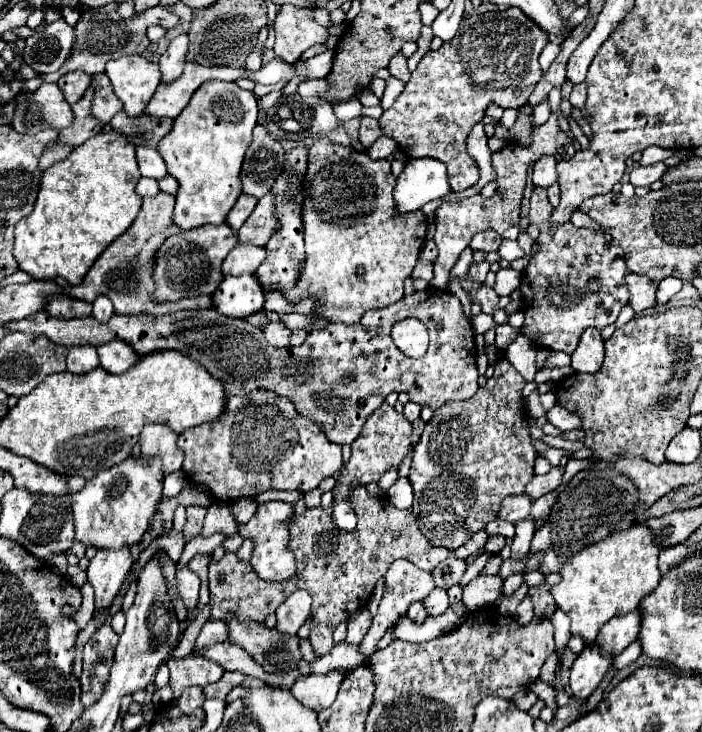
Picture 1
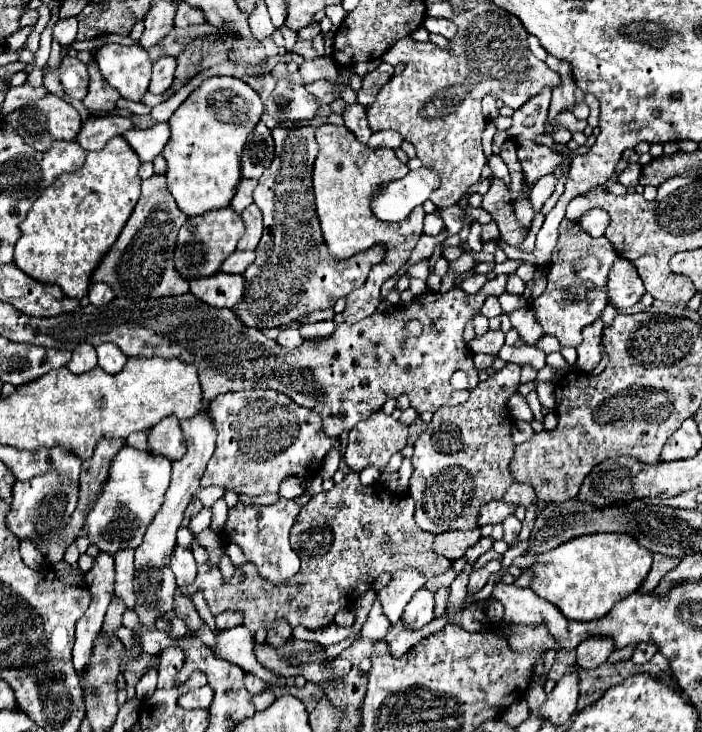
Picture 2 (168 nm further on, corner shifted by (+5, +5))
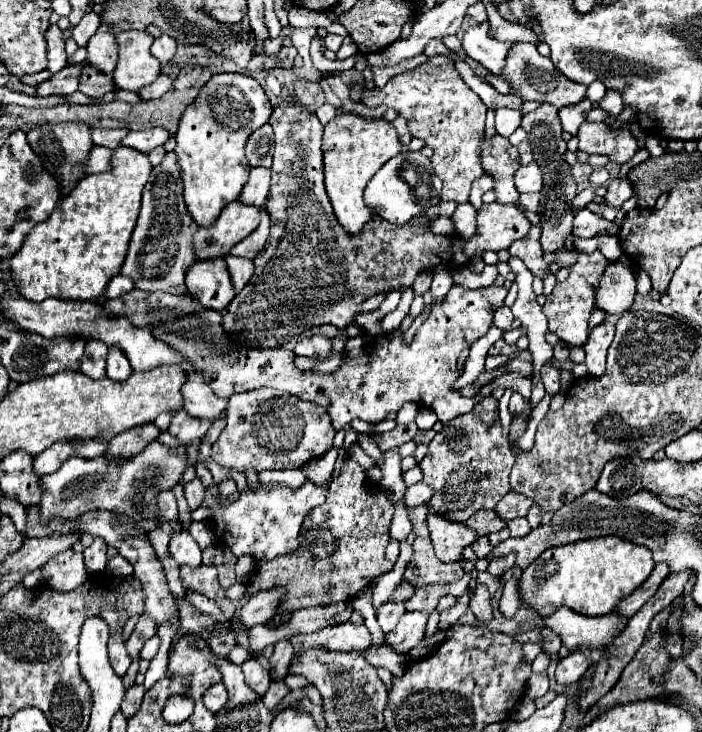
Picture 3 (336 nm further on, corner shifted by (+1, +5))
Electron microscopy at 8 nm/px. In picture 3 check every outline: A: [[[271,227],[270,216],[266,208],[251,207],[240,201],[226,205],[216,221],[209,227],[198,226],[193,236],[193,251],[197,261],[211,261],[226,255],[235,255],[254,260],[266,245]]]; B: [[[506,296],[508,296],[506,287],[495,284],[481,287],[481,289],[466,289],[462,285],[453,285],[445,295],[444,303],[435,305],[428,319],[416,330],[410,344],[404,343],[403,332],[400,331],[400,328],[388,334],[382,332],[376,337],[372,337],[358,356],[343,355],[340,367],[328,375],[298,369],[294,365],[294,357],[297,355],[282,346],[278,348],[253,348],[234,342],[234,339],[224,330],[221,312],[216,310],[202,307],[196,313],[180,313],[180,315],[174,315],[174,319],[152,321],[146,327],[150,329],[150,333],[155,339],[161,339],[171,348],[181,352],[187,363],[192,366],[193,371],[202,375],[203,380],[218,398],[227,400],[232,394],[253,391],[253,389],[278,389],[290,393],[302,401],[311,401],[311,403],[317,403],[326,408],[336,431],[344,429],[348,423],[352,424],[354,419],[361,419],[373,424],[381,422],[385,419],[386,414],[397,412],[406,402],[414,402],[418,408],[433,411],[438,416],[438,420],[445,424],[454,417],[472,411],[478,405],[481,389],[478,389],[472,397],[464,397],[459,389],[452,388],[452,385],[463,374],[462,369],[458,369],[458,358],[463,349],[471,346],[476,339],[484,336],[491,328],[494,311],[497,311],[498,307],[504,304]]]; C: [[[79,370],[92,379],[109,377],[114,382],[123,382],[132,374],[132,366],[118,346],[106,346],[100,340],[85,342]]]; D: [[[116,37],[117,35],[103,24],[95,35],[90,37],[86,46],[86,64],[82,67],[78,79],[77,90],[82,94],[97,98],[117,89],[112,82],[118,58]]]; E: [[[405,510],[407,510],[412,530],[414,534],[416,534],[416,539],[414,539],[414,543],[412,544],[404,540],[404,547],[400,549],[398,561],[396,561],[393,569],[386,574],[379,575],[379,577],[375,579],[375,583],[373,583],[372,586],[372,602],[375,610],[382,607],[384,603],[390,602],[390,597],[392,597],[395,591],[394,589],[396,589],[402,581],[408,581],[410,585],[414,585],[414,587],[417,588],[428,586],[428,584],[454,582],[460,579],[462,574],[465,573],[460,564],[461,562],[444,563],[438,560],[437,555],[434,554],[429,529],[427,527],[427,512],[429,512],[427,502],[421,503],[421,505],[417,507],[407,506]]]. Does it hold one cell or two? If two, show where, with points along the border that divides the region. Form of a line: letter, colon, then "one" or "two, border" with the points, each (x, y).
A: two, border (261, 208), (259, 210), (257, 226), (242, 238), (229, 251), (230, 253)
B: one
C: two, border (109, 346), (105, 360), (107, 375)
D: two, border (86, 64), (94, 66), (111, 79)
E: two, border (411, 544), (412, 556), (403, 571), (403, 580)

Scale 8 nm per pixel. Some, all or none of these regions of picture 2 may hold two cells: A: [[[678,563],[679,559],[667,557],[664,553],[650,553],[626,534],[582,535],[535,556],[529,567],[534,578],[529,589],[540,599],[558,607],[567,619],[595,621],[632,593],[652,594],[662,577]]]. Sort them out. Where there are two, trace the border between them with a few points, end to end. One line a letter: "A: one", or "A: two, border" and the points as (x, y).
A: two, border (653, 554), (649, 570), (636, 589), (637, 591)

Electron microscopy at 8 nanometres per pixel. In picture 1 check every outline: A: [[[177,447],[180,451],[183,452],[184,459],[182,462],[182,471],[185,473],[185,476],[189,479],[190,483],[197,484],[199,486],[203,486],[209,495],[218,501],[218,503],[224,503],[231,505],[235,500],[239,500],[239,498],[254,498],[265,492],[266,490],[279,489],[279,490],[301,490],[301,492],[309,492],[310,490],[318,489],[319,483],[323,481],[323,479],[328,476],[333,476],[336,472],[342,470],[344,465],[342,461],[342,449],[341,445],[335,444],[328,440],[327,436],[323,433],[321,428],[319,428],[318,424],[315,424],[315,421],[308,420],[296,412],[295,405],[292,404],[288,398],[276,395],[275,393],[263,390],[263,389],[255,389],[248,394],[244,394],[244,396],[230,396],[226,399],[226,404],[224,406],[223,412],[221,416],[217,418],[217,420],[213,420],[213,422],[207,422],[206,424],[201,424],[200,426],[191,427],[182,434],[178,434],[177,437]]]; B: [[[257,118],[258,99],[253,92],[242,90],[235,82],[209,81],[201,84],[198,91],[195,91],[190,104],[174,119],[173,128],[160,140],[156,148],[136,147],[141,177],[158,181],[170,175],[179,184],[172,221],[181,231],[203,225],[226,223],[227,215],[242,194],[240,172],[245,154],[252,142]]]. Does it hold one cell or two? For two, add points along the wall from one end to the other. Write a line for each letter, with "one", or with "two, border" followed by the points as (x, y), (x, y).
A: one
B: two, border (156, 148), (163, 161), (168, 174)

